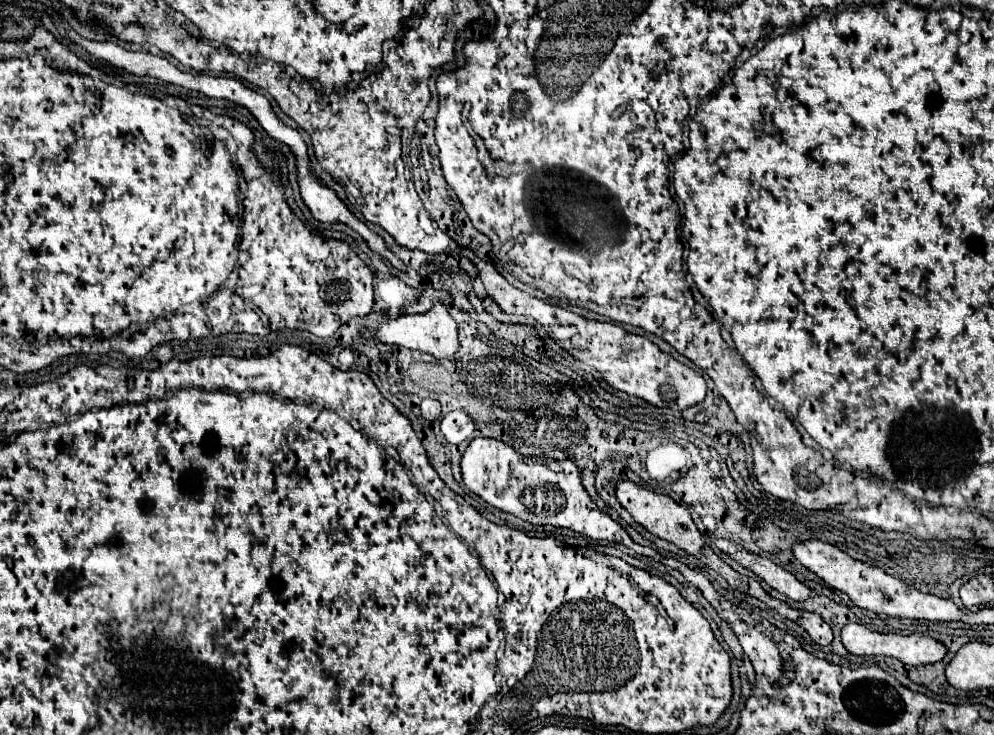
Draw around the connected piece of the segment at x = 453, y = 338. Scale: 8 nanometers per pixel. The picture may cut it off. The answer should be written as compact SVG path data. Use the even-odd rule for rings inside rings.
M437 302L431 306L429 312L425 314L401 314L395 320L385 320L381 324L377 324L375 332L371 330L361 330L363 338L373 338L385 344L395 344L395 346L403 346L409 350L421 350L427 352L435 358L451 358L457 348L459 348L459 338L457 338L457 322L451 318L449 308L443 302Z

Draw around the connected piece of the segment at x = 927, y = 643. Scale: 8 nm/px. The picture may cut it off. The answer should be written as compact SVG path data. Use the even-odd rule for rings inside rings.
M847 624L841 632L843 644L851 654L857 656L893 656L901 660L903 664L911 666L923 666L933 664L945 658L947 648L929 638L929 636L897 636L897 634L879 634L873 630L867 630L859 624Z

